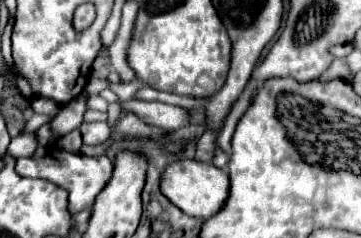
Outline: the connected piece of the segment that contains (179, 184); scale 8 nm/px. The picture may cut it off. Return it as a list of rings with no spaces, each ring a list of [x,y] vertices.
[[[181,160],[167,166],[161,178],[161,192],[187,216],[195,218],[211,218],[215,216],[229,194],[229,174],[221,168],[215,168],[213,164],[203,164],[197,160]]]

